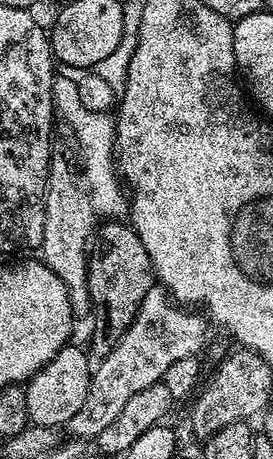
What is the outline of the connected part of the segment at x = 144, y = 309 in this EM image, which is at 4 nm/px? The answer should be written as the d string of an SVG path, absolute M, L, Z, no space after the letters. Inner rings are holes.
M158 284L152 285L143 297L130 328L113 346L111 352L97 363L90 392L77 415L68 421L68 432L80 440L95 440L122 412L124 405L135 393L163 381L167 368L175 361L201 353L206 338L205 317L192 310L181 310L182 312L175 316L176 312L170 304L172 305L172 302L167 291Z

